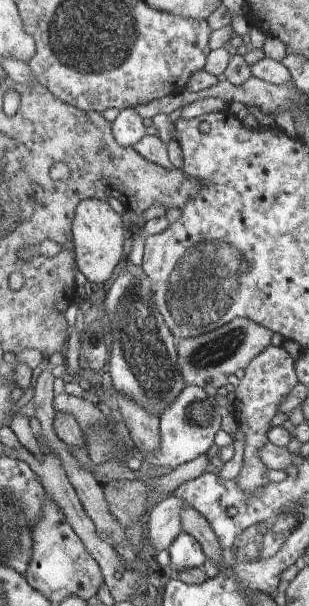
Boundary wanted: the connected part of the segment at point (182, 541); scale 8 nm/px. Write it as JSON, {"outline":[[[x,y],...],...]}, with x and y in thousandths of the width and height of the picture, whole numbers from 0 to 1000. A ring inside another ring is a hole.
{"outline":[[[608,878],[586,880],[579,886],[557,894],[557,899],[540,909],[547,909],[553,919],[544,941],[557,941],[553,944],[560,944],[563,950],[573,942],[592,939],[618,936],[647,937],[647,932],[667,926],[644,891]]]}

